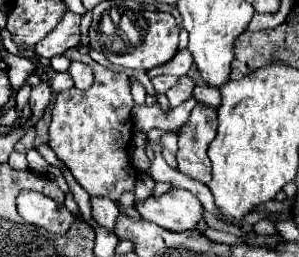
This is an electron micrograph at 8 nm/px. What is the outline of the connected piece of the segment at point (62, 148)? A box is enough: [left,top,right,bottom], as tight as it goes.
[48,47,136,201]

